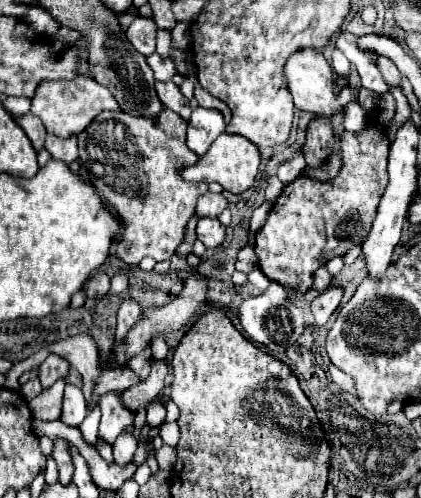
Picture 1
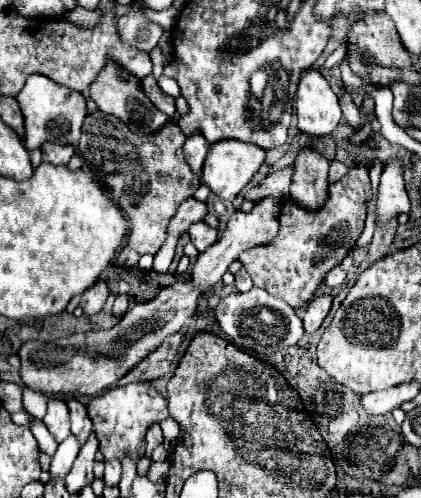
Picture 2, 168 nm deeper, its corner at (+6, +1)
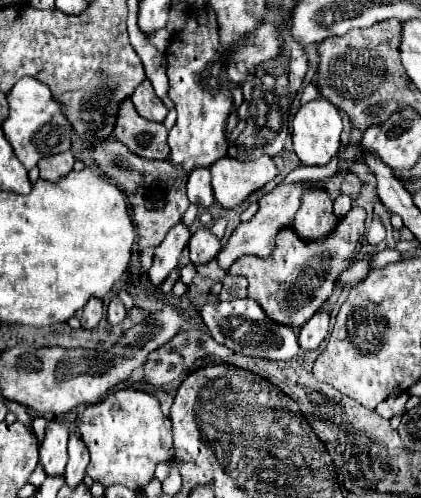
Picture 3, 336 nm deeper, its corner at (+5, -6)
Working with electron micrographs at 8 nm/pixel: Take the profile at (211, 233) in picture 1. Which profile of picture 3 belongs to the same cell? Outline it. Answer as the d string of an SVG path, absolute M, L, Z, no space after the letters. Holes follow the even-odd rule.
M201 227L189 241L191 261L193 263L209 263L221 251L221 241L211 233L211 229Z

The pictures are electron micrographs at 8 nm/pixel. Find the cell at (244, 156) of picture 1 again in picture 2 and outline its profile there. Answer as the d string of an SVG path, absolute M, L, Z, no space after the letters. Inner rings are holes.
M218 140L210 146L208 156L202 166L202 182L220 198L234 200L240 190L250 182L250 178L258 172L264 162L264 150L256 144L240 144L240 140Z

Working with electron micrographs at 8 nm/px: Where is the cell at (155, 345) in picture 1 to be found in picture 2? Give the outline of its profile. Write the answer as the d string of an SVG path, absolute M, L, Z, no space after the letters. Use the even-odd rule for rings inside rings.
M159 424L151 425L145 435L147 442L145 455L151 458L153 450L163 441L162 430Z

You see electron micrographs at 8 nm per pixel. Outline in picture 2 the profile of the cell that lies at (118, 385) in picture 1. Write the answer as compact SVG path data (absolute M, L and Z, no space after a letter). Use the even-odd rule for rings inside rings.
M176 332L168 336L148 358L144 358L140 364L136 364L126 376L120 378L118 386L126 386L130 382L140 382L140 380L156 380L162 378L170 372L170 364L178 352L178 346L182 342L182 332Z

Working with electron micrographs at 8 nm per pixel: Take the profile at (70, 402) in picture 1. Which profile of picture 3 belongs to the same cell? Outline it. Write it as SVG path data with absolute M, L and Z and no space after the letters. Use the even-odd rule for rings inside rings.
M51 421L39 449L39 465L47 477L61 477L67 465L67 439L69 431L63 423Z

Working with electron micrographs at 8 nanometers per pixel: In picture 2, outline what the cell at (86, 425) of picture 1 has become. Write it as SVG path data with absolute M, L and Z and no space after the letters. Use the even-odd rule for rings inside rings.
M72 434L58 446L58 450L56 450L54 458L52 458L52 466L50 466L52 478L54 476L56 478L64 478L70 472L72 462L76 460L76 456L80 452L80 446L82 446L80 440L76 440L76 436L72 436Z

